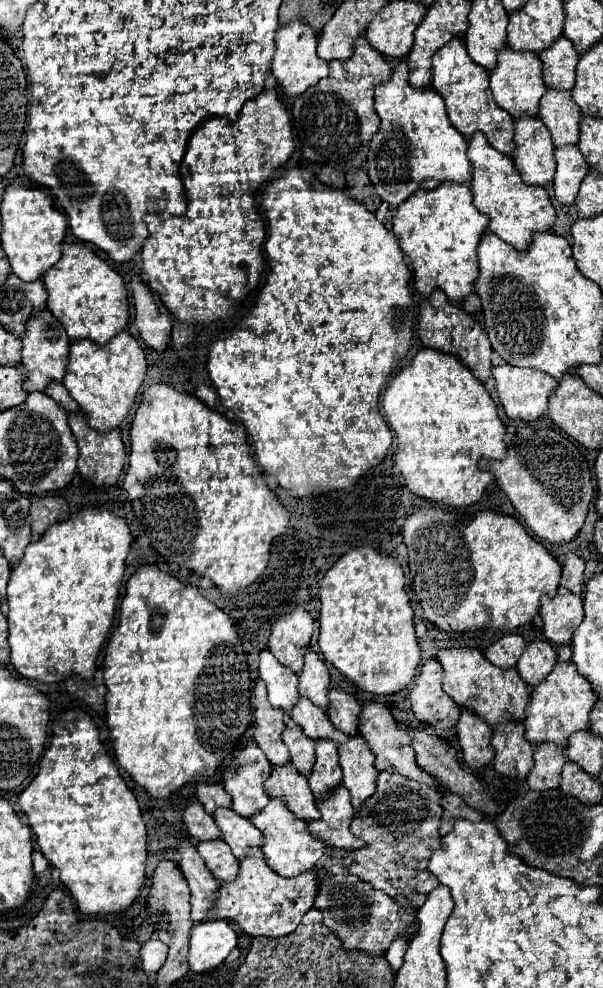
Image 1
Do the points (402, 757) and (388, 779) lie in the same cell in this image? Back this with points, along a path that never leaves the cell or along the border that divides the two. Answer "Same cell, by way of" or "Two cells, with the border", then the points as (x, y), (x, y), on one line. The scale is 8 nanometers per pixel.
Two cells, with the border (379, 772), (387, 768), (394, 768), (398, 773), (410, 779), (424, 782), (426, 785), (433, 785), (441, 790)

